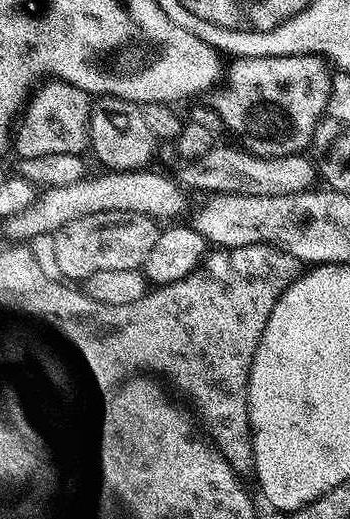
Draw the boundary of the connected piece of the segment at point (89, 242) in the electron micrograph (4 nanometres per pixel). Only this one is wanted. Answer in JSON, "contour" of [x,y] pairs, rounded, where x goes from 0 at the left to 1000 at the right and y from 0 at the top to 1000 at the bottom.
{"contour":[[[309,405],[277,412],[283,439],[257,435],[249,424],[217,420],[203,424],[183,439],[166,443],[151,468],[157,470],[157,520],[177,538],[209,539],[220,536],[237,539],[291,516],[317,520],[403,520],[420,501],[420,491],[431,487],[431,478],[443,478],[443,462],[451,455],[454,435],[446,426],[420,416],[386,416],[386,408],[346,408],[337,405]]]}

